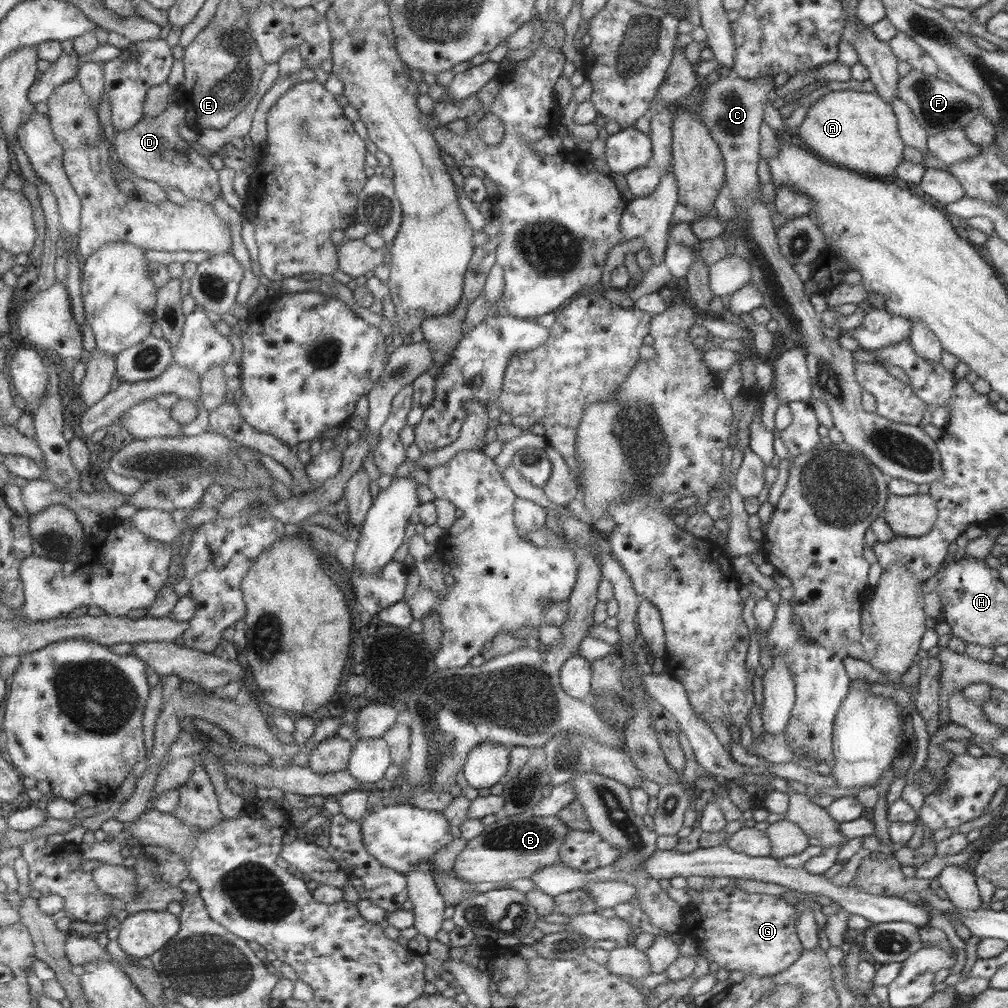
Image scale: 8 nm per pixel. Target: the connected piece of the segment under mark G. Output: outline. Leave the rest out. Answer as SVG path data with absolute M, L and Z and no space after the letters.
M709 876L710 882L704 890L698 892L699 900L689 902L682 907L682 916L685 916L679 932L689 936L697 945L697 948L704 948L707 954L706 961L715 962L727 970L740 970L743 974L751 973L757 976L771 976L799 958L804 949L795 930L795 921L798 917L798 910L789 905L779 896L759 894L755 892L741 892L734 884L734 878L728 876Z

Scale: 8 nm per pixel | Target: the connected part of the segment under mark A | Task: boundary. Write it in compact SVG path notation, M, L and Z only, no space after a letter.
M840 87L825 92L817 100L807 103L805 116L796 133L807 150L823 161L870 177L895 172L905 148L891 105L875 91L861 92Z

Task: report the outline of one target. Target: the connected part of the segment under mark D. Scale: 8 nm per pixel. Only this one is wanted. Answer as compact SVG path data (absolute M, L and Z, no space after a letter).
M171 101L170 105L156 117L145 116L141 122L138 122L129 130L116 130L114 140L119 158L130 171L141 178L151 180L158 183L161 188L167 192L170 188L178 188L179 192L191 200L201 200L212 205L216 196L220 194L219 186L217 186L217 172L209 166L209 162L205 157L197 156L197 152L189 146L190 142L185 142L179 135L180 124L188 124L186 109L181 105Z

